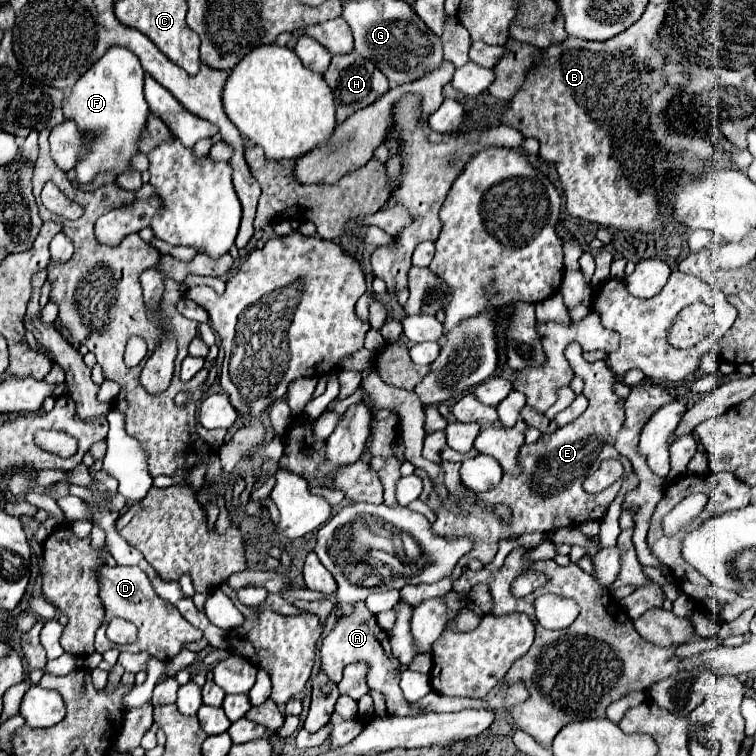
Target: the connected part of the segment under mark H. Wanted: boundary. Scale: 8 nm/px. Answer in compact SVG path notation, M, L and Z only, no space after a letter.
M350 52L344 56L332 56L332 64L330 64L328 72L324 74L324 80L332 88L332 94L334 94L338 124L342 124L356 110L370 106L372 102L376 102L382 94L386 94L390 90L388 78L370 60L362 58L358 52Z

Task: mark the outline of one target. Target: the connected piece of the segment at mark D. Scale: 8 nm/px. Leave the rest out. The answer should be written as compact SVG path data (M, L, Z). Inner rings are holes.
M104 564L98 568L96 578L100 584L98 594L100 594L100 600L102 600L104 610L106 610L104 622L96 632L96 652L104 654L110 648L118 648L122 652L124 650L126 652L148 652L160 660L170 660L184 648L184 644L202 638L202 632L198 628L194 628L188 620L184 620L182 614L170 602L162 600L154 592L148 576L142 570L138 570L134 566L106 566ZM114 616L130 620L138 628L138 640L136 642L132 642L128 646L118 646L106 638L108 620Z

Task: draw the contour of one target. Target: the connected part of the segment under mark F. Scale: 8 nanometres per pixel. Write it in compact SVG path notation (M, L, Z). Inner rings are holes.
M110 46L110 50L106 50L106 54L70 90L66 90L66 118L74 120L86 134L98 132L88 154L76 166L78 182L92 182L102 170L112 170L116 174L130 170L128 162L132 154L138 152L138 142L150 114L142 86L144 70L138 62L138 56L130 54L130 50L124 50L122 46Z

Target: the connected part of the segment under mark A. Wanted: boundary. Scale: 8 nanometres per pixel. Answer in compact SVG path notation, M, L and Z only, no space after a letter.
M356 602L354 604L354 612L342 616L334 630L324 638L322 642L322 670L330 676L330 680L334 680L336 684L342 679L342 670L346 664L364 660L370 664L368 670L368 686L372 690L378 690L386 696L386 706L388 706L388 714L394 716L406 716L406 714L420 714L416 710L412 710L408 706L408 702L404 700L404 694L398 686L400 674L398 674L398 662L396 658L390 654L388 650L388 634L376 624L376 616L366 608L364 602Z

